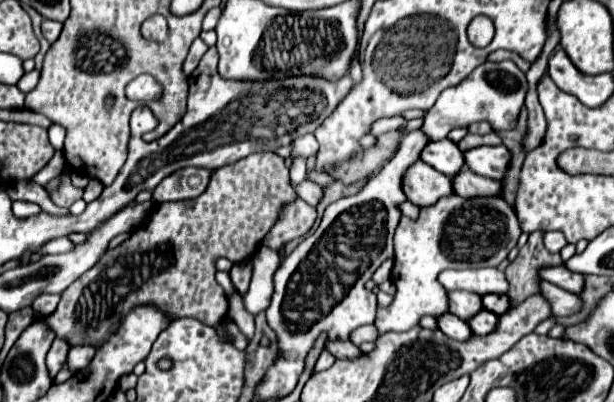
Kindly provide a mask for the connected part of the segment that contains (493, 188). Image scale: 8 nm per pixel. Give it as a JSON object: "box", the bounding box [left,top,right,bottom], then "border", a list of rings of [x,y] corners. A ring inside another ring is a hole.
{"box":[451,167,501,197],"border":[[[463,167],[459,171],[459,175],[455,175],[451,179],[453,183],[453,193],[461,195],[461,197],[481,197],[481,195],[499,195],[501,193],[501,183],[495,179],[487,179],[481,175],[471,173],[467,167]]]}

